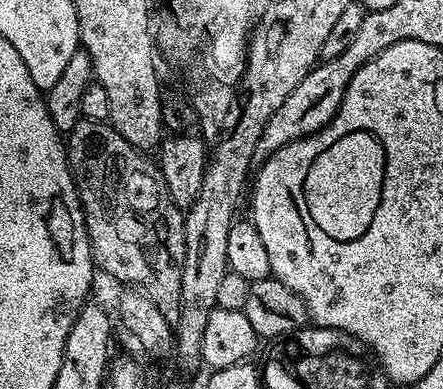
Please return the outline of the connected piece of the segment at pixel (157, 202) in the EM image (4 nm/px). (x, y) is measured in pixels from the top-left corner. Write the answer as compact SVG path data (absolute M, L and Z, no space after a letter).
M87 121L76 123L65 138L66 160L70 163L70 174L78 188L78 198L82 204L84 223L90 240L90 250L94 264L106 273L122 273L125 284L137 287L156 303L160 315L168 319L173 327L180 323L180 282L184 275L184 223L183 210L172 203L168 187L164 183L159 166L149 161L141 149L132 147L114 130L114 126L104 121Z

